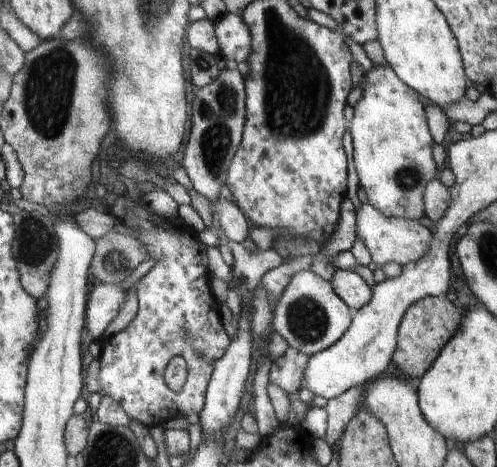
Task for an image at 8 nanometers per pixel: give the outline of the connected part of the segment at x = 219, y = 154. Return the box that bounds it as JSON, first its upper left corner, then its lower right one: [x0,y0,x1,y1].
[182,67,247,202]

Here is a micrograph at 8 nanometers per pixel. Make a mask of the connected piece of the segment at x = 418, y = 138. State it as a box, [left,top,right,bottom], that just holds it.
[350,63,439,220]

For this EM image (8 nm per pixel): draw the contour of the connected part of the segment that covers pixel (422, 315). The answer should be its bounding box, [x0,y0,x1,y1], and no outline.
[392,296,460,378]

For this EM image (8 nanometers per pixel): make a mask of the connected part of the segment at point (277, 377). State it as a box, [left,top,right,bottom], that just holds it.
[269,348,309,394]

